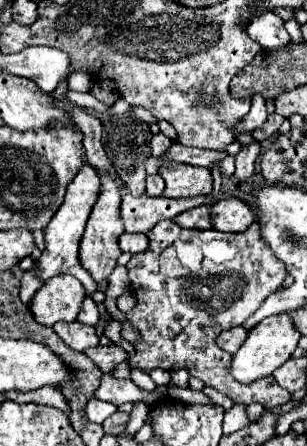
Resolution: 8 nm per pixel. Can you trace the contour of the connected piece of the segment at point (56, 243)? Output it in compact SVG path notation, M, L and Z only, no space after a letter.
M82 166L80 172L74 176L74 180L68 184L66 200L62 202L58 212L52 216L50 224L44 228L46 248L42 250L40 258L36 260L36 278L40 282L46 282L46 280L50 280L52 276L58 276L58 274L72 274L84 284L87 296L92 296L96 292L96 282L90 278L88 270L84 270L84 266L80 264L78 244L80 244L80 238L84 234L84 226L86 226L86 220L90 216L92 204L96 202L98 190L100 190L100 178L98 178L96 170L90 168L90 166Z

